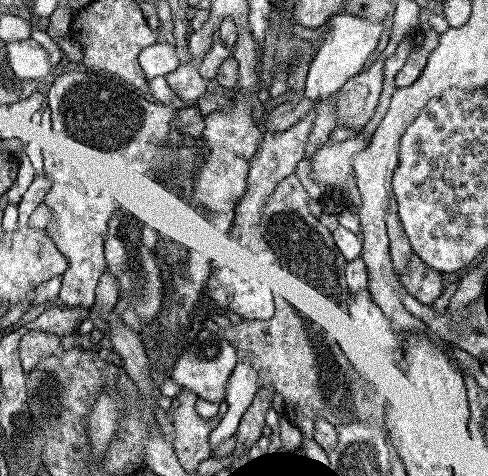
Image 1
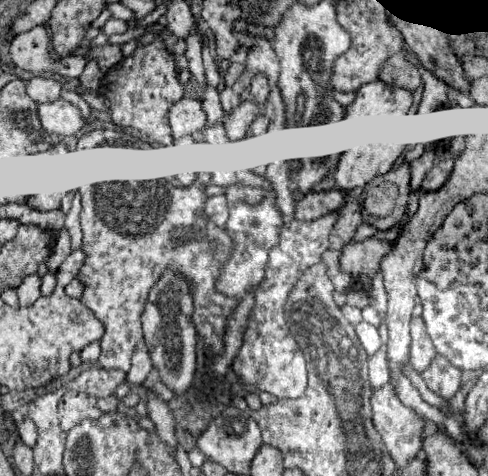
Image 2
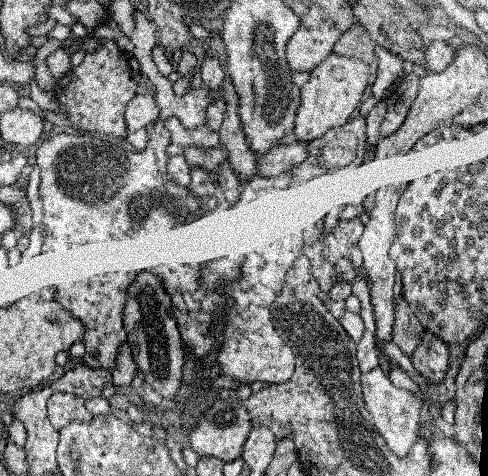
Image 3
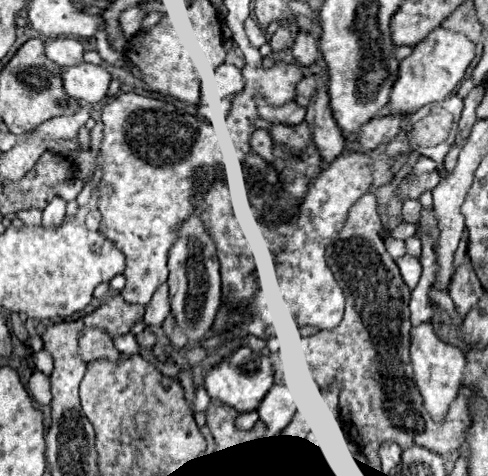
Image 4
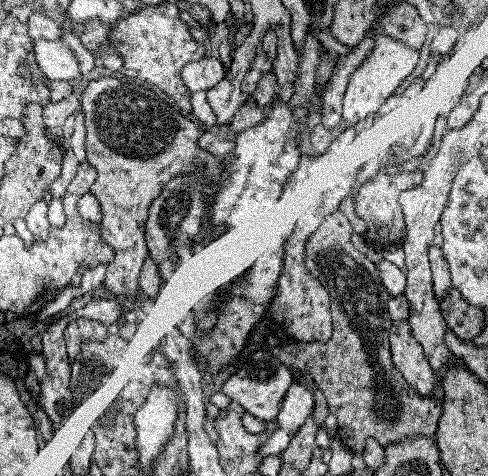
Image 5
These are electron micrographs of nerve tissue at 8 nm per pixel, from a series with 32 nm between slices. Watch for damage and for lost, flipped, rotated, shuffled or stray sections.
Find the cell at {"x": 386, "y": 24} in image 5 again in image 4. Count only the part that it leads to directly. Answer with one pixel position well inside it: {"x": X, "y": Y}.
{"x": 463, "y": 21}

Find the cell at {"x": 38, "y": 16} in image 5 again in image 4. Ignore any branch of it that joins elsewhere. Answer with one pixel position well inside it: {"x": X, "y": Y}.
{"x": 66, "y": 53}

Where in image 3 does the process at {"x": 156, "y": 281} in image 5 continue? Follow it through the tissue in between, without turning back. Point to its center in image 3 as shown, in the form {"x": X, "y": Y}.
{"x": 127, "y": 367}

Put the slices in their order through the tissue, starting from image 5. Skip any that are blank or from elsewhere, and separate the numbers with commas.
5, 1, 2, 3, 4

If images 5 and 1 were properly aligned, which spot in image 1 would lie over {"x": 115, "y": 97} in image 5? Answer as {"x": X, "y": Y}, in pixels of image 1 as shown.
{"x": 79, "y": 89}

